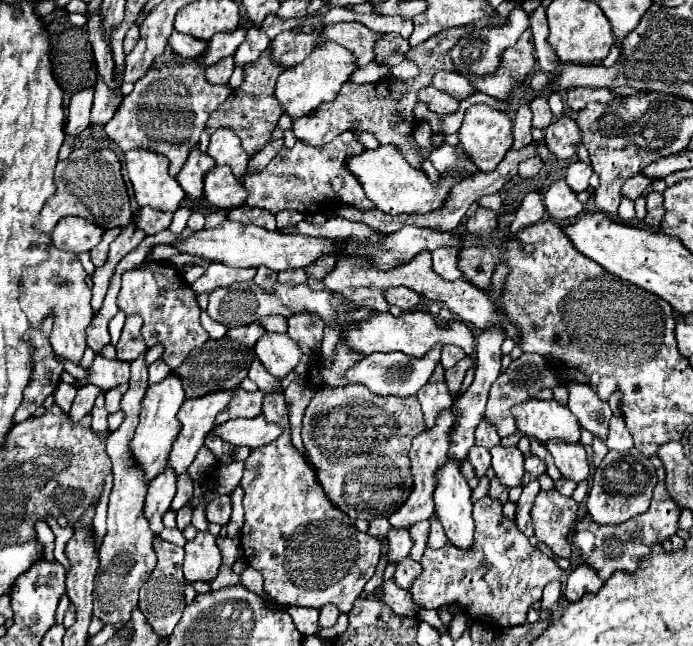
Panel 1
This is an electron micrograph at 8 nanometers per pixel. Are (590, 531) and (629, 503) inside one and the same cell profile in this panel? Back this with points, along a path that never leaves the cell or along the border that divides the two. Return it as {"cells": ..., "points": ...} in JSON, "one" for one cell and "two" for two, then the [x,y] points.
{"cells":"two","points":[[588,514],[599,525],[618,525],[626,522],[626,520],[631,520],[634,516],[642,515],[650,508],[654,488],[657,487],[659,482]]}

